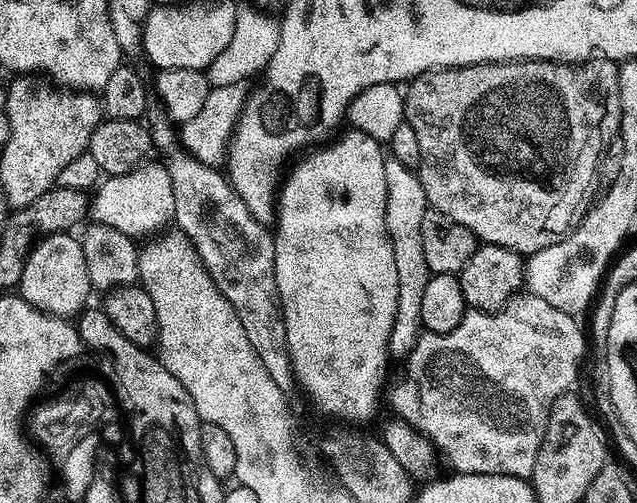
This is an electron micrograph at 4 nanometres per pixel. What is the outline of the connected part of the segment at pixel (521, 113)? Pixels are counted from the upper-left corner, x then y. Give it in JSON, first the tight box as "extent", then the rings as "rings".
{"extent":[403,58,620,252],"rings":[[[602,58],[584,62],[576,68],[570,64],[557,64],[549,60],[525,60],[522,62],[470,64],[464,68],[436,68],[416,76],[414,80],[406,85],[403,98],[403,115],[405,123],[413,126],[413,130],[417,133],[417,143],[421,145],[421,162],[417,171],[421,186],[425,186],[425,198],[428,205],[434,211],[453,218],[453,222],[461,222],[461,226],[465,226],[474,234],[476,241],[485,244],[505,246],[513,249],[515,252],[519,248],[536,248],[537,251],[541,251],[545,248],[543,244],[546,244],[547,247],[553,246],[555,236],[559,236],[559,232],[563,232],[563,224],[567,224],[567,216],[571,216],[573,213],[572,208],[559,208],[559,204],[557,204],[559,198],[551,198],[549,192],[537,190],[537,188],[535,188],[535,192],[533,190],[529,192],[529,188],[527,188],[525,198],[523,198],[523,192],[519,188],[523,172],[519,168],[523,168],[523,166],[529,168],[531,166],[531,162],[533,162],[531,148],[563,148],[567,142],[569,142],[567,146],[583,144],[587,140],[587,132],[591,132],[591,128],[595,128],[595,124],[599,124],[603,112],[607,112],[607,107],[615,108],[615,98],[619,92],[619,70],[620,65],[616,61]]]}

